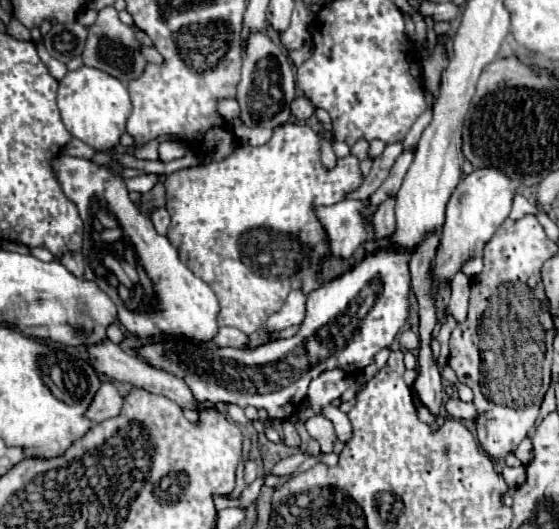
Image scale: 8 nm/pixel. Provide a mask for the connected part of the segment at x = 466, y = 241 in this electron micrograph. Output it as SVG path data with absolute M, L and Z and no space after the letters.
M475 169L471 175L465 175L459 181L457 189L453 191L453 195L447 203L447 215L445 215L445 223L441 227L437 259L433 259L433 279L441 281L441 283L449 283L453 279L453 275L457 271L461 271L465 261L481 255L485 243L489 243L489 239L495 235L497 227L501 227L501 223L509 217L511 201L513 201L513 191L509 189L509 177L503 175L499 169Z

